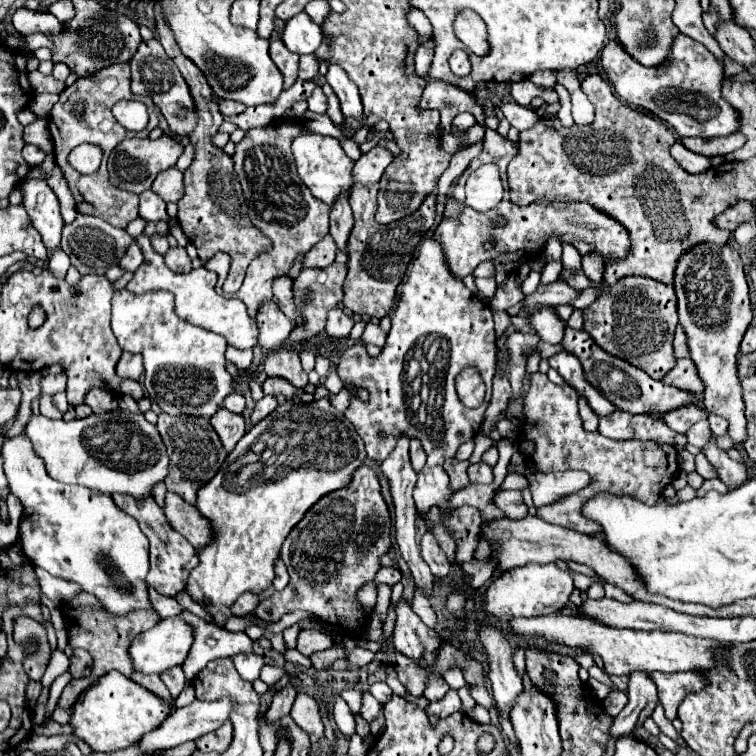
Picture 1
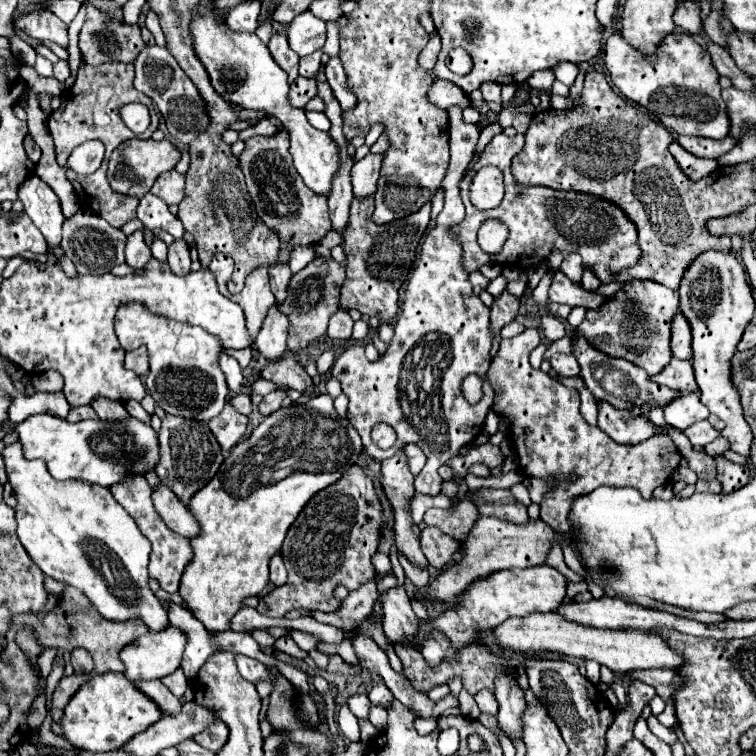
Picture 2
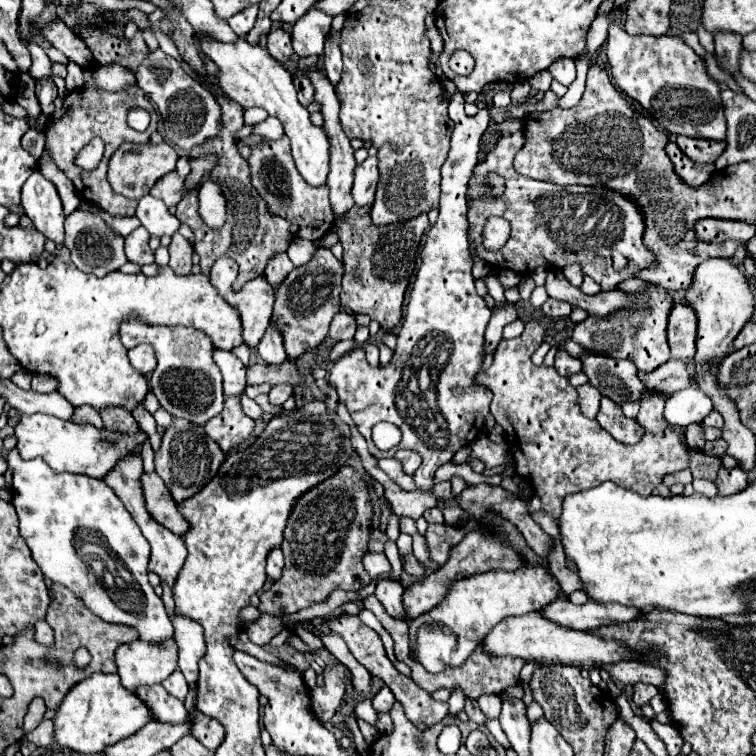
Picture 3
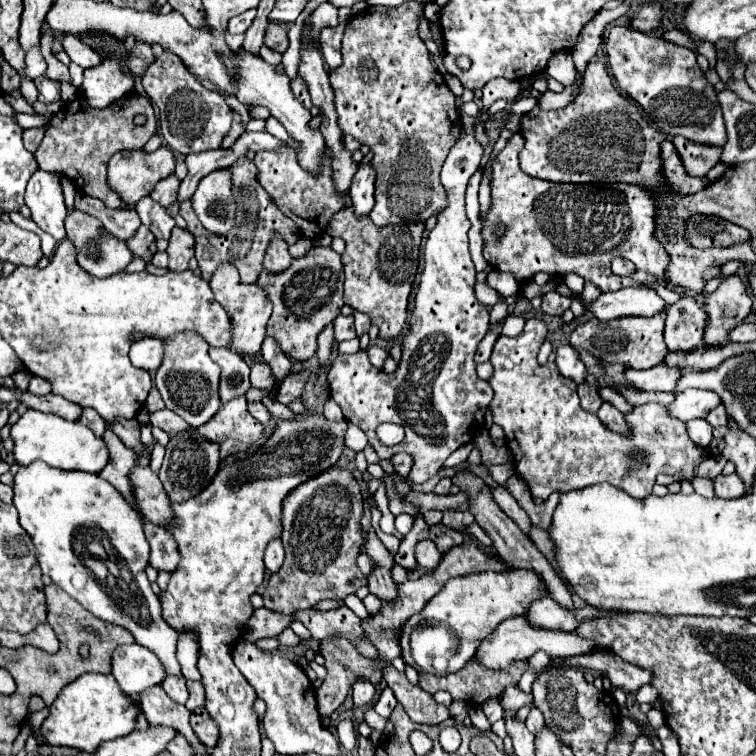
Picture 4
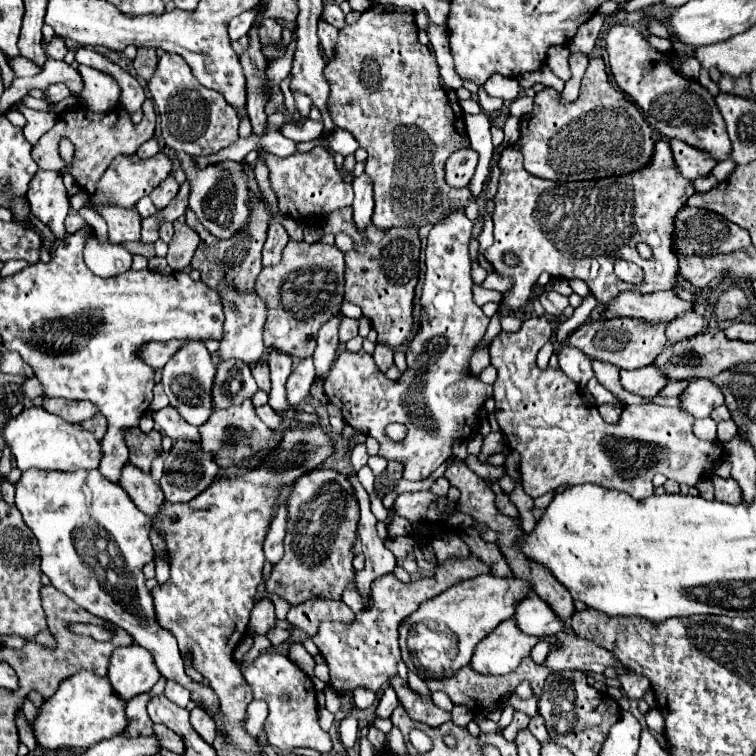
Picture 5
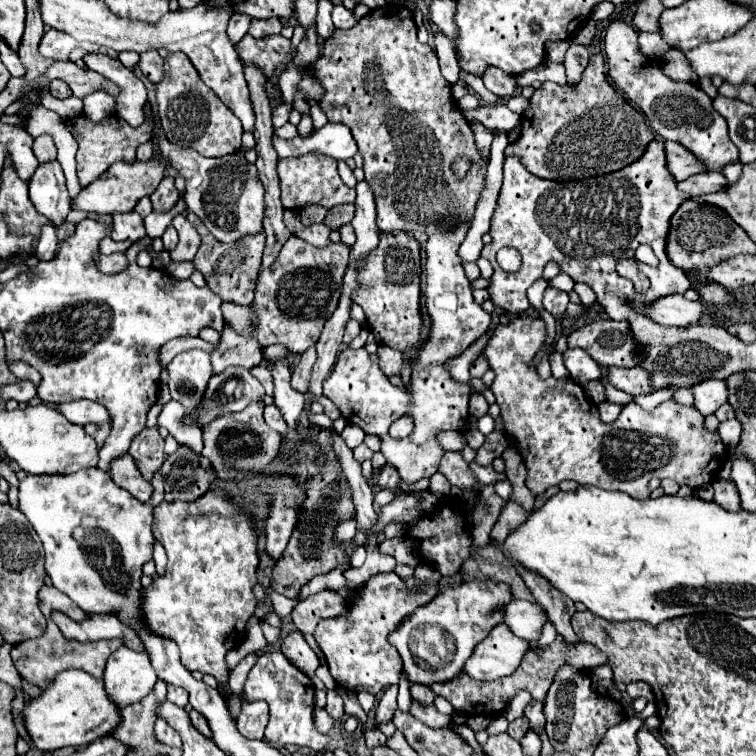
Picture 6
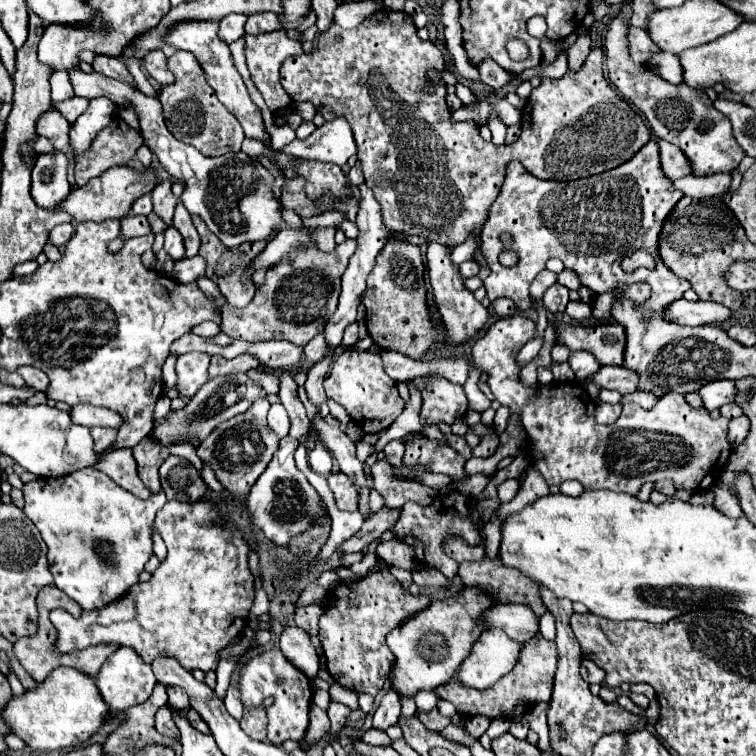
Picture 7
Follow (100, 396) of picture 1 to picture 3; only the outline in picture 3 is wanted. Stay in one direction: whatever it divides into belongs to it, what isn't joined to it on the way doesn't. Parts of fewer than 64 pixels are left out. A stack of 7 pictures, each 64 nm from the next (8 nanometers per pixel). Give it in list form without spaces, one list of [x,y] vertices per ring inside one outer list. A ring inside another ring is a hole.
[[[100,408],[100,416],[104,420],[104,428],[112,428],[116,432],[134,434],[136,428],[140,428],[126,408]]]

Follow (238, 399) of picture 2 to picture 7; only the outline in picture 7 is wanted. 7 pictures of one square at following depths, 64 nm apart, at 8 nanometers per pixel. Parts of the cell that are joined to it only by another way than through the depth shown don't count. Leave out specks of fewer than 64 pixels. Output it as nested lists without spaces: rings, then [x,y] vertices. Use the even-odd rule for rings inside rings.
[[[280,402],[270,406],[270,410],[268,410],[268,424],[270,424],[270,428],[272,428],[280,438],[284,438],[284,436],[288,434],[288,430],[290,430],[290,420],[288,420],[286,410],[284,410],[284,406],[282,406]]]

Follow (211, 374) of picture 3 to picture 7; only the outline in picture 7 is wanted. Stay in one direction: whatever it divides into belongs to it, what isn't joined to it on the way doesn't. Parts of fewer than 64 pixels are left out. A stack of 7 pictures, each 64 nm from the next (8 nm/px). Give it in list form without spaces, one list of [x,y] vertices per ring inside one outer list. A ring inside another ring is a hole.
[[[190,352],[190,354],[180,354],[176,358],[176,390],[178,396],[184,400],[190,400],[200,386],[208,380],[208,364],[210,356],[204,352]]]

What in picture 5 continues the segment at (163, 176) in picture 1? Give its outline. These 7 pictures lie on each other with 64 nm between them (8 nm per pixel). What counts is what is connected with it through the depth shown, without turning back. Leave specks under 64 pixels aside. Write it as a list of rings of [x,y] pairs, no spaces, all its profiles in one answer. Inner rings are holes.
[[[170,174],[170,176],[168,176],[166,180],[162,180],[162,182],[156,186],[156,190],[150,194],[154,206],[156,206],[158,210],[166,208],[166,206],[176,198],[178,188],[180,188],[180,184],[178,184],[178,182],[174,180],[174,176]]]

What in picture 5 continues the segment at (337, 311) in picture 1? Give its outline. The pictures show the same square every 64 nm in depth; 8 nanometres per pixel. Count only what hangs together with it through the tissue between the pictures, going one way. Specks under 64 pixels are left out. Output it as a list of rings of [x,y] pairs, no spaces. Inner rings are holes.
[[[342,318],[340,328],[338,328],[340,344],[348,342],[348,340],[354,338],[354,336],[358,336],[358,320],[354,320],[354,318]]]

